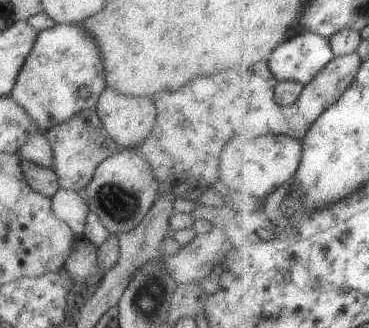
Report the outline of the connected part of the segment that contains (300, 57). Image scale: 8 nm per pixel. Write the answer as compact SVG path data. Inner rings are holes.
M298 30L291 41L281 43L268 60L277 81L299 81L304 86L335 59L330 38Z

